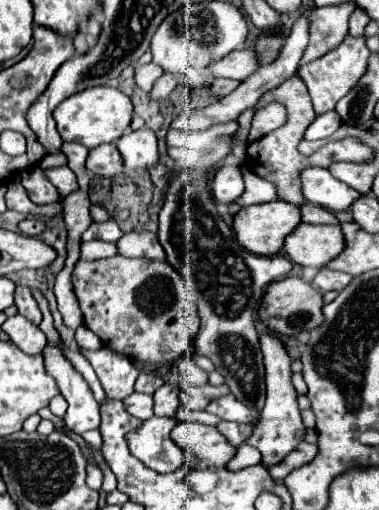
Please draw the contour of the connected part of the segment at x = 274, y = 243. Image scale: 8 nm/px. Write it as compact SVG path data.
M274 200L266 204L256 204L256 206L246 206L234 216L234 232L238 242L248 250L258 256L274 256L282 250L284 238L302 222L300 216L300 206L288 204L284 200Z

